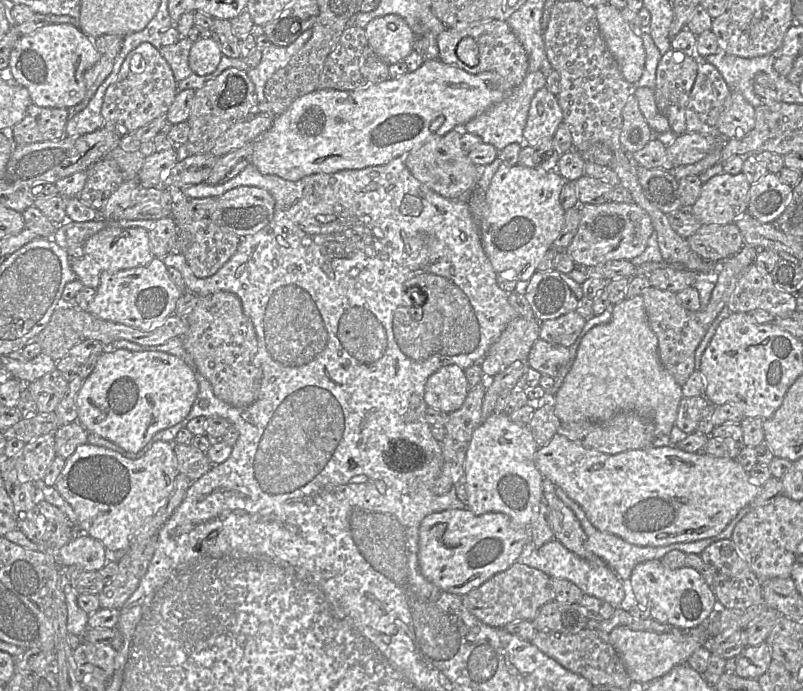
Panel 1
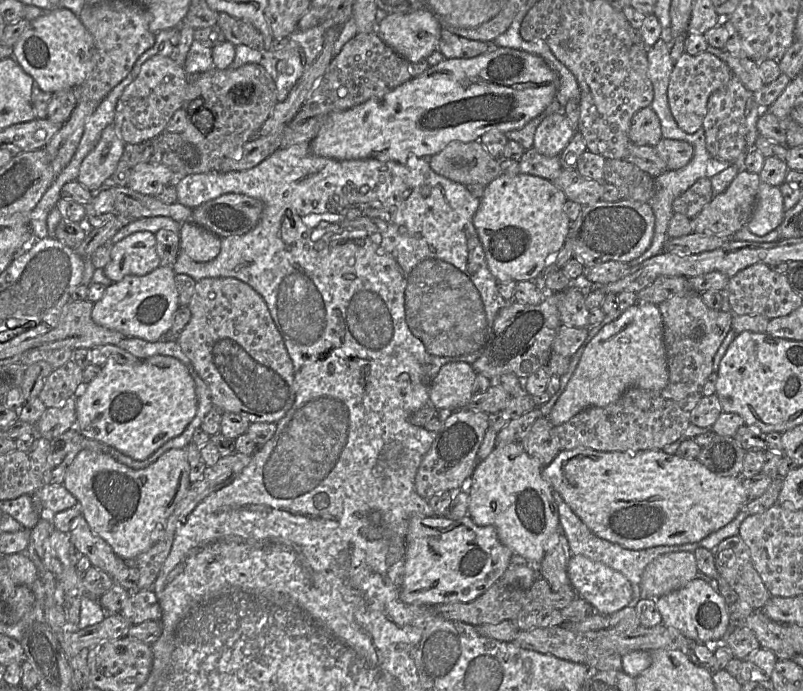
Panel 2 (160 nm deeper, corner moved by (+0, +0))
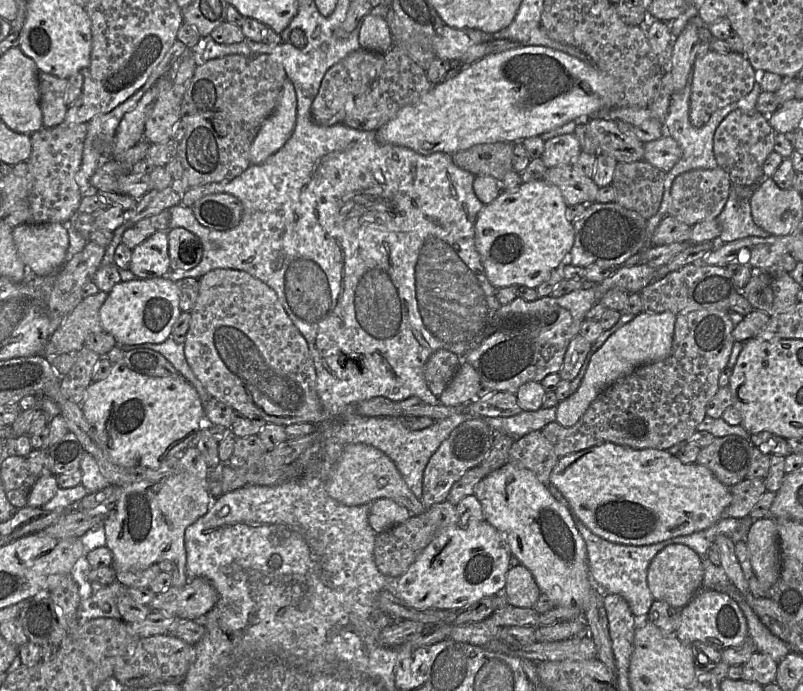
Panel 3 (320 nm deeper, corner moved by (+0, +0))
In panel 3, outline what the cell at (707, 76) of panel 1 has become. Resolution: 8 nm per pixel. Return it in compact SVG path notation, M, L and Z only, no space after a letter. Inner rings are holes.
M737 109L730 112L717 127L713 137L713 152L718 164L728 173L733 185L755 187L765 178L763 165L774 151L775 131L767 116L755 113L747 115Z

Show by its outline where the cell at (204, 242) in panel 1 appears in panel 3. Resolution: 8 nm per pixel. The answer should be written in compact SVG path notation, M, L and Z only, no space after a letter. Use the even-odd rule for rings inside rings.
M172 188L150 190L146 195L138 199L133 210L125 212L127 213L127 222L133 225L144 218L157 215L163 210L181 204L182 193Z

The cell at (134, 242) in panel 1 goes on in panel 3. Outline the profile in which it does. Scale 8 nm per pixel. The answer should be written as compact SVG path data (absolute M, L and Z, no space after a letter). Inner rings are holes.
M158 231L132 249L129 271L138 279L167 276L170 272L168 232Z

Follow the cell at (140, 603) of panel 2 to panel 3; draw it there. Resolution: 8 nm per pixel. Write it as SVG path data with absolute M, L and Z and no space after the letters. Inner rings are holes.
M193 578L184 587L171 586L155 595L148 605L153 612L167 612L179 619L200 620L218 601L212 584L204 578Z

